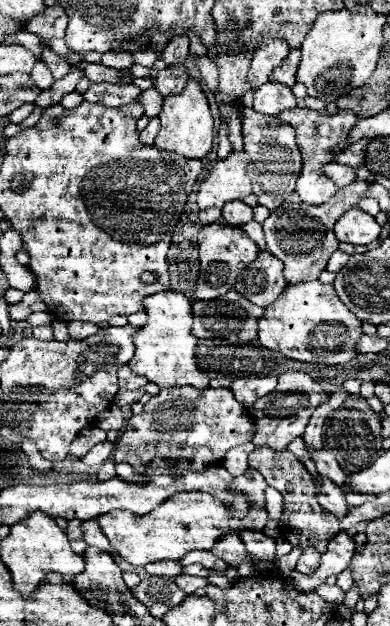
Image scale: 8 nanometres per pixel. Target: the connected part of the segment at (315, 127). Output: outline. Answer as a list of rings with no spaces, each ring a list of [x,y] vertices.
[[[292,108],[288,112],[280,112],[278,120],[284,124],[290,124],[296,130],[296,144],[302,152],[302,170],[300,170],[300,176],[296,180],[296,194],[300,196],[300,200],[304,204],[320,206],[320,204],[328,202],[338,188],[332,184],[332,180],[328,180],[324,176],[324,164],[334,162],[336,154],[342,152],[350,130],[358,122],[358,116],[354,112],[348,112],[348,110],[338,110],[336,114],[328,114],[326,110],[316,112],[316,110]]]

